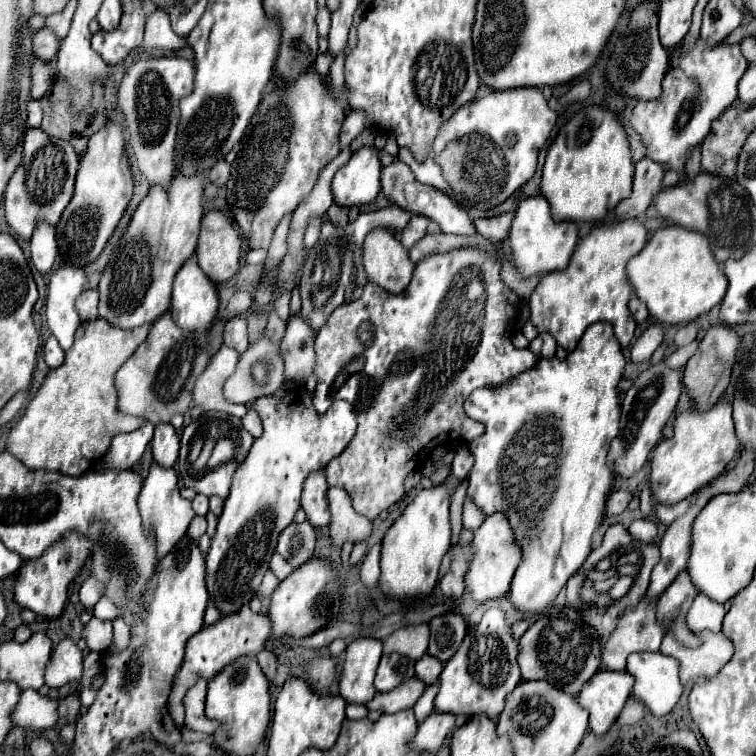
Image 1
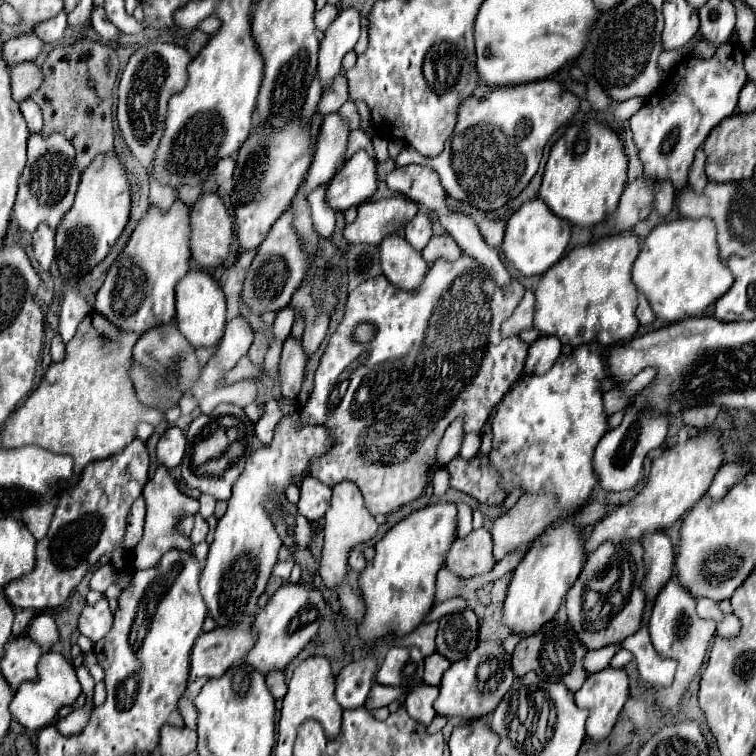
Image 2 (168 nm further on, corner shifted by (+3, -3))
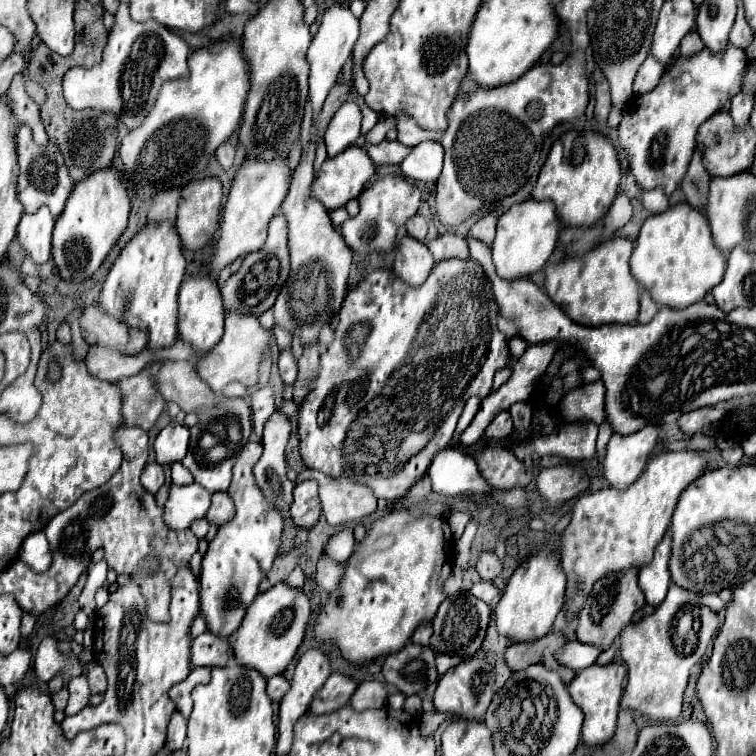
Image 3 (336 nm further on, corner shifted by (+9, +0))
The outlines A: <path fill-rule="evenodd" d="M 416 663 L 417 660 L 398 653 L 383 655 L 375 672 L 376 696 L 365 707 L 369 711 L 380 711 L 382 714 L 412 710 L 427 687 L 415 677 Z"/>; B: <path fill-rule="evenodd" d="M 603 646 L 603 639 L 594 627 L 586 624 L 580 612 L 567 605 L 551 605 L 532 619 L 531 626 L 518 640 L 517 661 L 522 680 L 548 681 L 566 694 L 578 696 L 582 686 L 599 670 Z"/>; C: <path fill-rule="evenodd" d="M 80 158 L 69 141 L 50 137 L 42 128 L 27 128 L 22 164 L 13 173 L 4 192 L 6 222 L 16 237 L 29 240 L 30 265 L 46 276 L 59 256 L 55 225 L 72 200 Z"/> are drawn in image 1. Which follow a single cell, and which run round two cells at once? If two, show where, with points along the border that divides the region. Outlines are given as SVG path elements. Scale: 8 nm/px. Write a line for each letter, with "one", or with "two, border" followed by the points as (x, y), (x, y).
A: two, border (414, 676), (400, 682), (390, 690), (377, 692)
B: one
C: two, border (54, 226), (40, 219), (32, 229), (29, 239)

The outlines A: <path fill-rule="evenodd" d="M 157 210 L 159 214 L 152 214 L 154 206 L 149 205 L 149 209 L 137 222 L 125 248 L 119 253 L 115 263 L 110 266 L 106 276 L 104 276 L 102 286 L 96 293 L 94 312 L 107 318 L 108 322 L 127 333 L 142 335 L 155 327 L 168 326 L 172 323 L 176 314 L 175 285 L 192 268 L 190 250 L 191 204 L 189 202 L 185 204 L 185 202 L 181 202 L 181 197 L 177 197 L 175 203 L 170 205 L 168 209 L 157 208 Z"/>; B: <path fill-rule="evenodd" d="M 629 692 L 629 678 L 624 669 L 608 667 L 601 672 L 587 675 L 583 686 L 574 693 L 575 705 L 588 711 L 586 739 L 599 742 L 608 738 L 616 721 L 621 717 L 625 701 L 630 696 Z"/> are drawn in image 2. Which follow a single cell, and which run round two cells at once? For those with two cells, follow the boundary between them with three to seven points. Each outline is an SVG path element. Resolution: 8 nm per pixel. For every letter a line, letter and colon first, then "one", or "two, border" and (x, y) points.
A: one
B: one

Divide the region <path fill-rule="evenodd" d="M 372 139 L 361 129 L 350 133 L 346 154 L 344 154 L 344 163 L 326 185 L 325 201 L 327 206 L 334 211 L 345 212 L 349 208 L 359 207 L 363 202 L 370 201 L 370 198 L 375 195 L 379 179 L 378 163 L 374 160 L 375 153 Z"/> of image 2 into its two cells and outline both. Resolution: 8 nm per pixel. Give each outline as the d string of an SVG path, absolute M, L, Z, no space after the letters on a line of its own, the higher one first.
M357 129L350 133L347 141L346 154L344 154L344 161L349 160L353 157L353 154L358 151L366 151L374 157L375 153L372 139L373 138L370 138L367 133L361 129Z
M358 151L344 161L326 185L327 206L345 212L370 201L378 188L377 167L377 161L366 151Z

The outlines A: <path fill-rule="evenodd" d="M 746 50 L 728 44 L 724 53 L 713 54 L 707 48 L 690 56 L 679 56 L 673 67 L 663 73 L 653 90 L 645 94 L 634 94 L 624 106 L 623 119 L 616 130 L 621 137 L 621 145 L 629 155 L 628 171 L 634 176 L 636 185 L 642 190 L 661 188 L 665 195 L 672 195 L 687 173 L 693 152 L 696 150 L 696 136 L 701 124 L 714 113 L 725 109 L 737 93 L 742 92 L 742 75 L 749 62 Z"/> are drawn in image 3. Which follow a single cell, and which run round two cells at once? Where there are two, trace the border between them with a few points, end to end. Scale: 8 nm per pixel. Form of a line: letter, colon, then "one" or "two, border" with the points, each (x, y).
A: one

